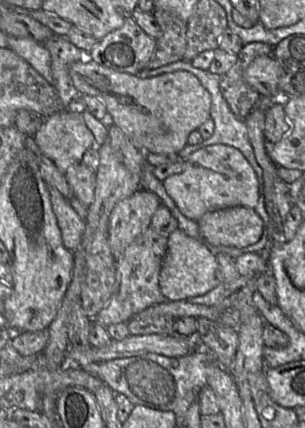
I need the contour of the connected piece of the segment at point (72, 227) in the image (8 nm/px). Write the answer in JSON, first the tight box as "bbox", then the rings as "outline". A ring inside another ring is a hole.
{"bbox":[44,178,86,252],"outline":[[[44,178],[52,204],[52,211],[56,217],[64,246],[74,252],[81,243],[86,223],[72,208],[67,199]]]}

